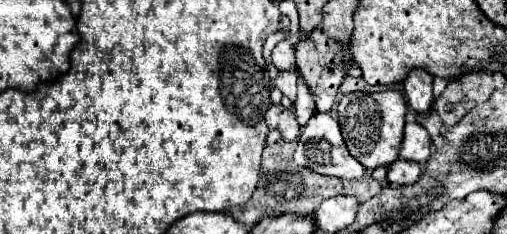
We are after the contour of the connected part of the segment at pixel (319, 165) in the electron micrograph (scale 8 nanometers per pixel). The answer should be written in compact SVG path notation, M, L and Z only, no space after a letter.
M316 112L308 120L308 124L302 128L302 134L298 138L298 146L296 146L296 152L294 152L294 162L298 166L310 168L318 174L346 178L346 180L360 180L366 172L366 168L350 156L350 152L348 152L348 148L342 140L338 120L334 120L330 114L324 114L324 112Z

